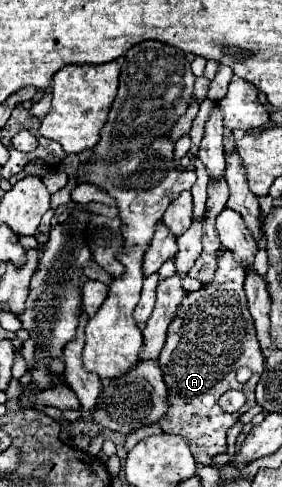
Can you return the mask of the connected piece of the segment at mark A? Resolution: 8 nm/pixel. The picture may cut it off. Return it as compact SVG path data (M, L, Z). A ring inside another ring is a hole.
M226 250L218 260L214 280L202 284L198 292L186 294L176 318L168 326L168 338L158 358L170 394L170 410L162 418L160 428L168 434L182 436L200 464L210 464L214 454L226 452L226 432L238 422L242 412L256 404L254 386L264 370L264 356L248 312L244 278L246 266ZM244 366L252 370L252 378L240 384L236 372ZM232 388L246 394L246 404L238 412L228 414L220 408L218 398Z

